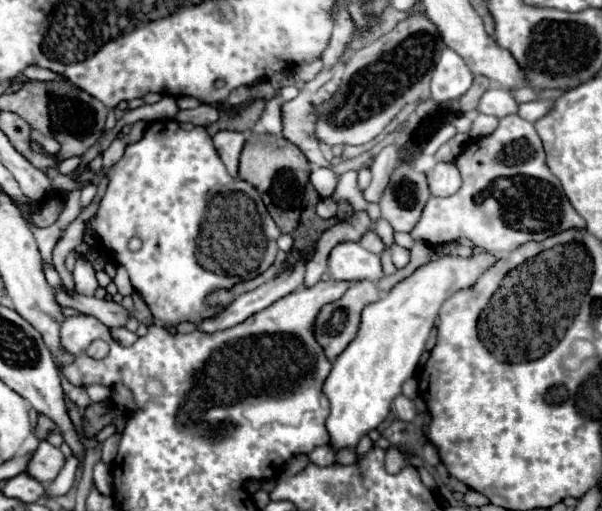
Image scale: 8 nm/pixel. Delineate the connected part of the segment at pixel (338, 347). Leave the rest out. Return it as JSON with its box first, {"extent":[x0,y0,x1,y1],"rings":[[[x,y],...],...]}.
{"extent":[314,281,380,361],"rings":[[[356,281],[356,283],[350,285],[350,289],[338,301],[328,303],[326,307],[322,307],[322,311],[318,315],[318,321],[314,325],[314,335],[316,335],[318,343],[324,347],[326,357],[330,361],[334,361],[348,347],[348,343],[356,337],[362,309],[366,305],[378,301],[378,299],[380,299],[380,289],[376,287],[376,283],[372,283],[372,281]]]}

